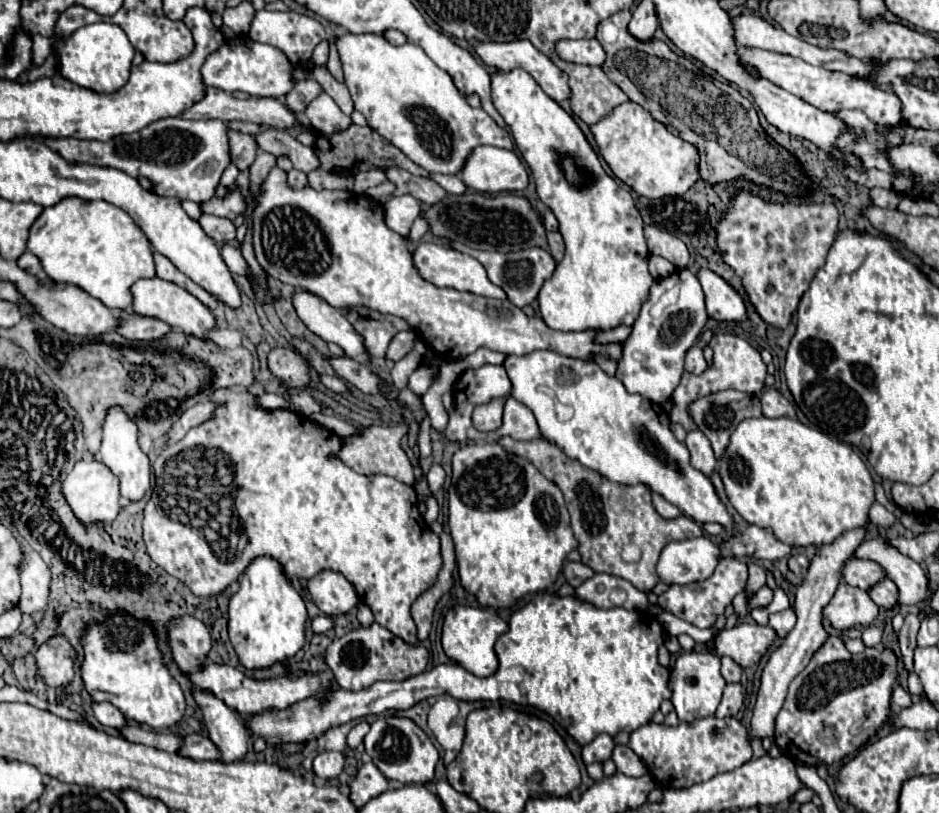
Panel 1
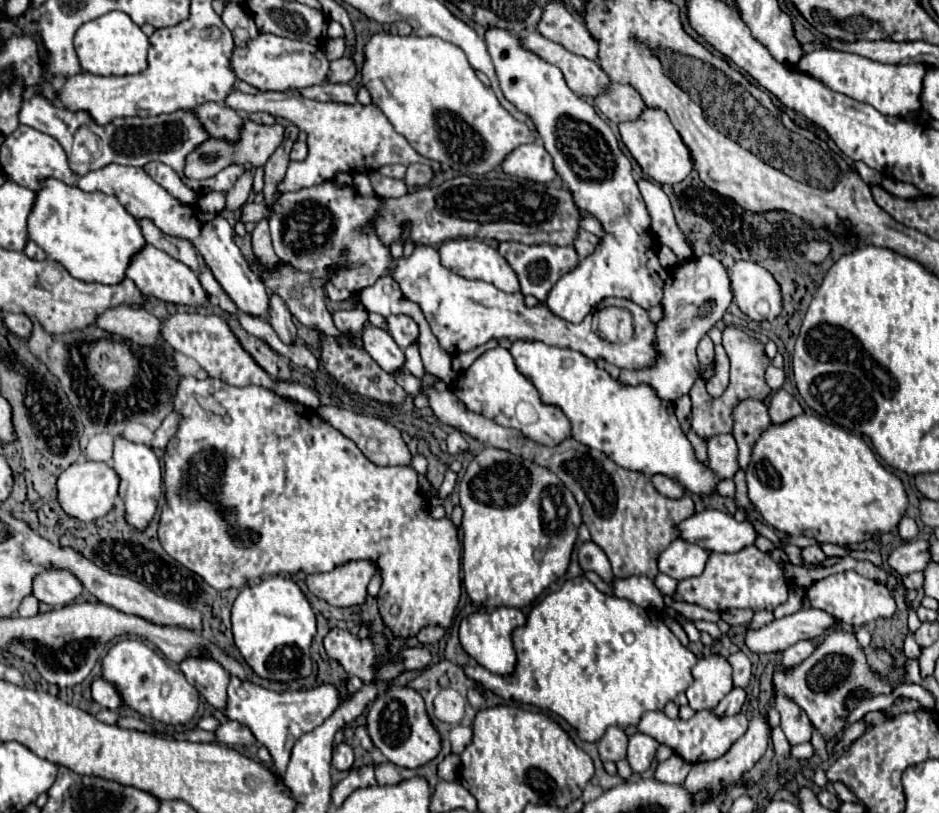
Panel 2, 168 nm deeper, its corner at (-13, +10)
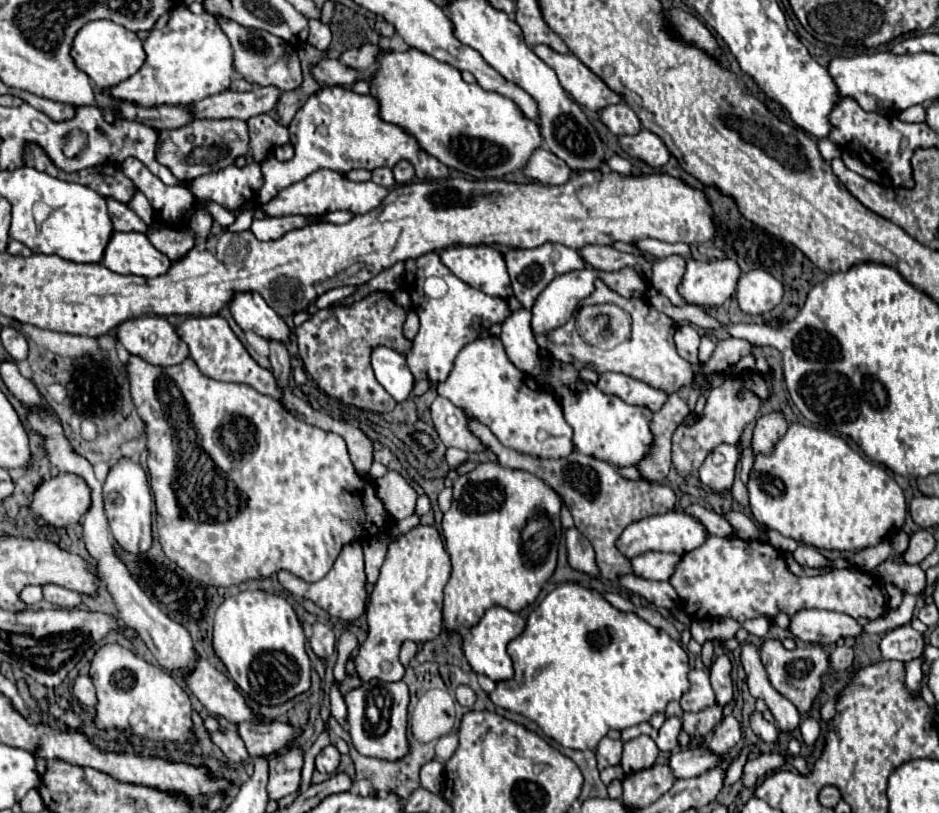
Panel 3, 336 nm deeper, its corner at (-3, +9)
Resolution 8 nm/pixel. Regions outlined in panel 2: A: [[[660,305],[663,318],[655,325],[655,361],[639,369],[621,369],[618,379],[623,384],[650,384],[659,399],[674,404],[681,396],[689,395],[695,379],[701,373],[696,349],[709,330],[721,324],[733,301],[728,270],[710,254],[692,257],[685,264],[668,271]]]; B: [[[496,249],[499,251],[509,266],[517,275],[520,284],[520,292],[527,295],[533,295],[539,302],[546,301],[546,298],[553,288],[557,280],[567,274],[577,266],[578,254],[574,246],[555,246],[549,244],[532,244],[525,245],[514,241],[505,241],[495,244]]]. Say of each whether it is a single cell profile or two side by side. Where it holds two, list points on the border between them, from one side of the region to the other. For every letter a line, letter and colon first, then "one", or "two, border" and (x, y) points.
A: one
B: one

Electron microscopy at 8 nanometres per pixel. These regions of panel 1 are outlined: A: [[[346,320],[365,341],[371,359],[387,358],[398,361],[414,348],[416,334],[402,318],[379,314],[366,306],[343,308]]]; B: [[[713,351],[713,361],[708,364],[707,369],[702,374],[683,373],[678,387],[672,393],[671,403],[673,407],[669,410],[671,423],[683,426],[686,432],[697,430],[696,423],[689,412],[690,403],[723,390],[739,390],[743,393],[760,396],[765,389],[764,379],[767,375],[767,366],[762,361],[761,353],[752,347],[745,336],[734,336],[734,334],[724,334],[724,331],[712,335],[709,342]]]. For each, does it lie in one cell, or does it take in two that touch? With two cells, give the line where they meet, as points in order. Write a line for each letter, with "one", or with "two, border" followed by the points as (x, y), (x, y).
A: two, border (410, 329), (399, 330), (389, 340), (386, 346), (386, 355)
B: one

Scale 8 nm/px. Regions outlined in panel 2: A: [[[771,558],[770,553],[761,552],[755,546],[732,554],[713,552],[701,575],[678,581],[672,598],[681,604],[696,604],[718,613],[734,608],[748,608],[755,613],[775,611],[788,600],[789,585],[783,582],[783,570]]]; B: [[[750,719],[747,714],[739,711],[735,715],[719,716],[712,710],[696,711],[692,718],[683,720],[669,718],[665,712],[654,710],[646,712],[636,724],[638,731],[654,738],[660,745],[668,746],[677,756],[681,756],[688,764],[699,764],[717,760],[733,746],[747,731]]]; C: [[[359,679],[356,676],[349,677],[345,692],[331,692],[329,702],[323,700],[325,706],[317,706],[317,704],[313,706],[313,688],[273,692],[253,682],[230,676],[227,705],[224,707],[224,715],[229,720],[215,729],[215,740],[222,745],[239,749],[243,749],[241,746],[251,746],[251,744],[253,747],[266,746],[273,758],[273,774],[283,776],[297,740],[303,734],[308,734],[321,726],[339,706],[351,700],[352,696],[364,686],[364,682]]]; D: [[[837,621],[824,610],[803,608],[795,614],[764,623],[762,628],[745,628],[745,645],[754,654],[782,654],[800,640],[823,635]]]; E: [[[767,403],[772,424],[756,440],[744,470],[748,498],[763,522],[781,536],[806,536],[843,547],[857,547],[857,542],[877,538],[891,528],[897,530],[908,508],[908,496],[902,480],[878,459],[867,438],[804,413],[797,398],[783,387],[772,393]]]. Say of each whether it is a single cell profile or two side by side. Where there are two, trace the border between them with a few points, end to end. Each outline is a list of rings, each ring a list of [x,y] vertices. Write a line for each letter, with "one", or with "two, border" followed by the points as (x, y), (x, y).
A: one
B: one
C: two, border (229, 720), (233, 719), (242, 723), (250, 731), (257, 744)
D: one
E: two, border (803, 413), (780, 423), (772, 423)

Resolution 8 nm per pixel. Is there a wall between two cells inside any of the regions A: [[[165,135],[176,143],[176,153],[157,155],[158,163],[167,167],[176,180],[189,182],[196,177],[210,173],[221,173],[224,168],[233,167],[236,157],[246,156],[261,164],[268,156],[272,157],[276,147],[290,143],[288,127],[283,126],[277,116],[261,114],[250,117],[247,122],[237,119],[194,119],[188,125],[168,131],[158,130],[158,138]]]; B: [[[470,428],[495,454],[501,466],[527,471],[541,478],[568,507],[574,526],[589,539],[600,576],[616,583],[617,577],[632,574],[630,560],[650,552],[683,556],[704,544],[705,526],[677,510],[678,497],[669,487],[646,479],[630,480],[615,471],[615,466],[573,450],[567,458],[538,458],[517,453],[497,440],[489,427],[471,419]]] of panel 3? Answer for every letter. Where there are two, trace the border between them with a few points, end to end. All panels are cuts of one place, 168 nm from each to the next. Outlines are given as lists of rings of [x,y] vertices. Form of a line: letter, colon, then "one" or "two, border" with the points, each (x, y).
A: two, border (246, 122), (248, 129), (248, 157)
B: two, border (676, 509), (634, 520), (620, 533), (616, 539), (615, 546), (629, 560)

